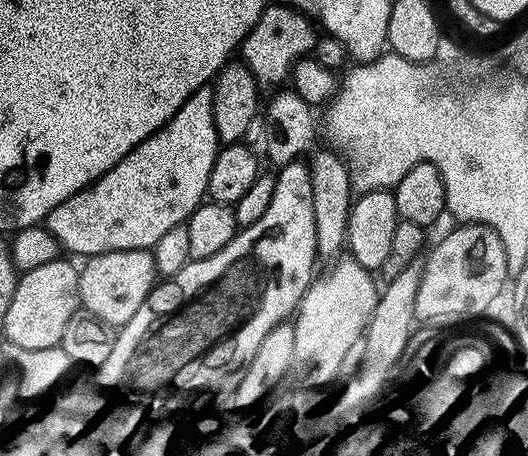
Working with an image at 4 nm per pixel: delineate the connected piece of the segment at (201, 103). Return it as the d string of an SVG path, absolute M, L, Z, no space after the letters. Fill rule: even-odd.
M199 88L184 102L181 110L177 110L177 114L173 114L173 118L169 118L169 122L165 126L161 126L152 136L145 138L145 142L137 145L132 152L125 154L125 158L121 158L121 162L117 162L117 166L113 166L101 178L94 180L89 187L82 188L77 194L65 198L65 202L61 202L61 206L57 206L47 215L45 227L51 232L64 253L76 252L77 255L83 256L82 258L100 256L106 252L124 252L125 250L137 250L138 248L144 250L154 249L157 238L163 237L169 230L180 227L187 217L192 216L195 209L204 203L207 196L207 187L209 186L209 174L213 170L215 155L219 153L220 147L219 135L213 126L213 94L211 88Z

